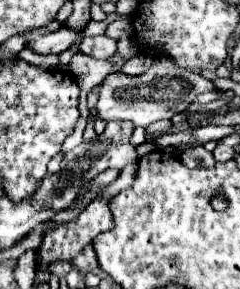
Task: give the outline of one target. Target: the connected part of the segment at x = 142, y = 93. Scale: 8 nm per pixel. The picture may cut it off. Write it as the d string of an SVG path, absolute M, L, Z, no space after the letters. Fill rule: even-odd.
M156 58L146 74L140 76L110 74L102 82L96 110L104 122L128 120L134 126L146 128L156 120L172 118L176 112L182 112L204 92L216 92L212 80L206 80L202 74L194 74L178 68L174 62L170 62L170 58Z

